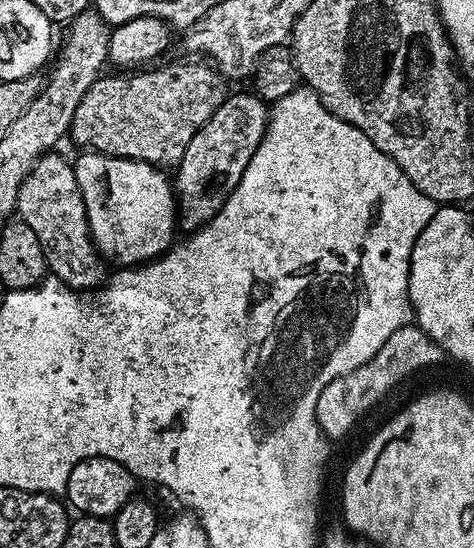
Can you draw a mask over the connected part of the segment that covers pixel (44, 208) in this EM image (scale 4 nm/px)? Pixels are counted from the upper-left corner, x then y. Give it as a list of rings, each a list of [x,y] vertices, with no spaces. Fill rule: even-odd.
[[[46,154],[32,166],[18,193],[16,211],[19,218],[30,225],[30,229],[34,229],[38,245],[42,245],[42,253],[48,262],[49,272],[73,291],[88,293],[88,290],[91,292],[105,282],[106,263],[92,241],[77,172],[71,162],[67,163],[56,154]]]

